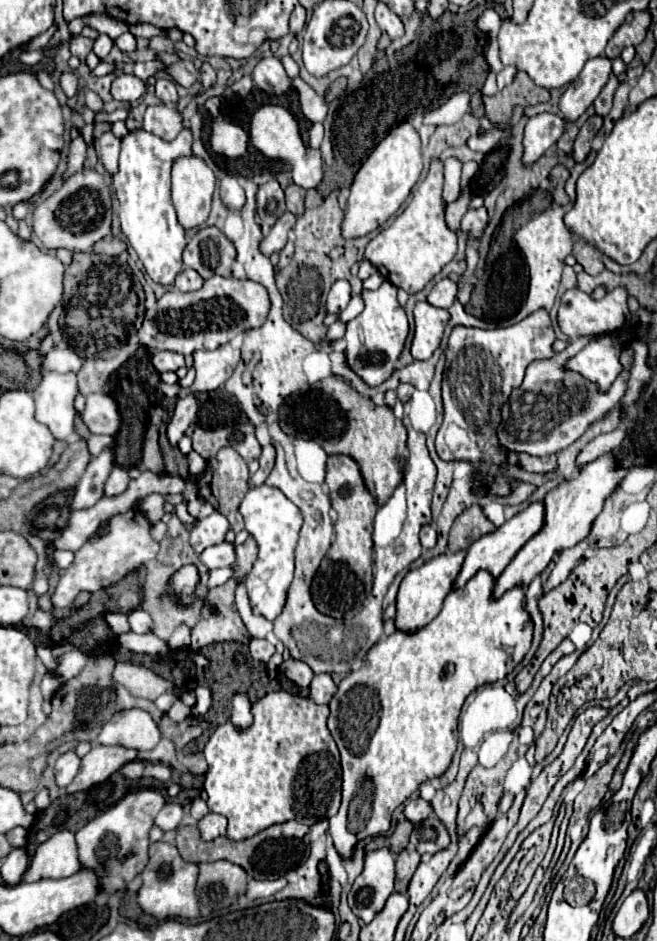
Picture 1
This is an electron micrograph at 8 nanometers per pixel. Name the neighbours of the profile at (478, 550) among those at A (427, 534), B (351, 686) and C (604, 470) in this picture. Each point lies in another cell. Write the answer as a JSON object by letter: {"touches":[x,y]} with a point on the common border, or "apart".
{"A":"apart","B":{"touches":[473,576]},"C":{"touches":[525,542]}}

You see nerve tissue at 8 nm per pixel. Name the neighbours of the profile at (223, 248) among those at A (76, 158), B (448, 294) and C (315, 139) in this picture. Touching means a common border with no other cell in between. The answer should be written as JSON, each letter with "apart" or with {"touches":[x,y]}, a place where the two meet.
{"A":"apart","B":"apart","C":"apart"}

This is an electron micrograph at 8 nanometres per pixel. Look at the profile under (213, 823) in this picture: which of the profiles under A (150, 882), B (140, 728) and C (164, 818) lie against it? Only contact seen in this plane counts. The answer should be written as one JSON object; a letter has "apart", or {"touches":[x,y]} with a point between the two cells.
{"A":"apart","B":"apart","C":"apart"}

